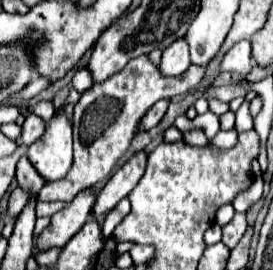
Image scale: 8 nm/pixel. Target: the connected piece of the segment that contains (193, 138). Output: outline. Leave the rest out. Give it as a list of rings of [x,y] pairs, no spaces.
[[[191,129],[191,131],[187,131],[187,133],[183,133],[183,141],[187,143],[187,145],[205,145],[207,143],[207,139],[205,139],[205,135],[199,131],[199,129]]]

